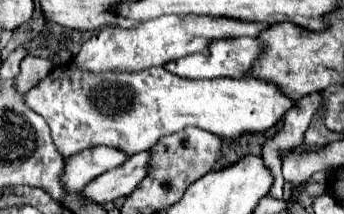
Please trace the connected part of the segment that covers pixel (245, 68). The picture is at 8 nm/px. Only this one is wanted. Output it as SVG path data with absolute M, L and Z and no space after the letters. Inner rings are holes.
M236 37L236 39L222 39L210 45L210 55L186 55L178 61L164 65L170 73L184 77L184 79L216 79L216 77L242 77L252 69L252 63L262 55L264 43L258 37Z

